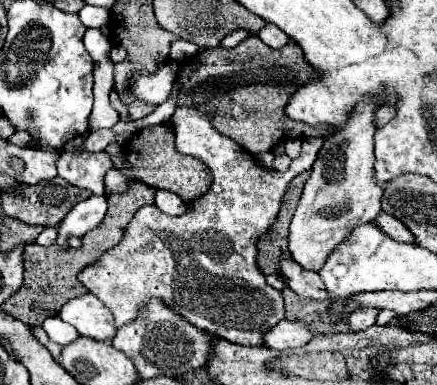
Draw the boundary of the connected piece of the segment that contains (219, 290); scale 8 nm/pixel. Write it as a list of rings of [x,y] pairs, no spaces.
[[[176,108],[170,122],[176,136],[176,150],[180,154],[194,156],[208,166],[208,170],[212,172],[212,188],[208,190],[206,196],[188,204],[188,212],[184,216],[164,214],[156,205],[142,206],[126,226],[122,242],[116,244],[106,254],[102,254],[100,260],[86,266],[82,274],[78,274],[78,280],[88,292],[92,292],[98,300],[102,300],[112,310],[116,328],[124,326],[126,322],[132,322],[138,316],[140,302],[146,302],[146,298],[156,296],[164,300],[170,308],[174,308],[178,314],[182,314],[188,322],[192,322],[202,330],[208,330],[218,338],[224,338],[240,346],[264,346],[264,334],[280,320],[284,320],[286,314],[284,314],[282,292],[268,286],[264,274],[258,270],[256,242],[274,224],[280,210],[282,196],[290,180],[300,172],[310,170],[324,140],[306,138],[306,144],[302,144],[302,154],[300,158],[291,161],[290,170],[270,174],[260,166],[256,166],[250,152],[242,150],[232,138],[216,132],[210,126],[210,118],[198,114],[198,110]]]

